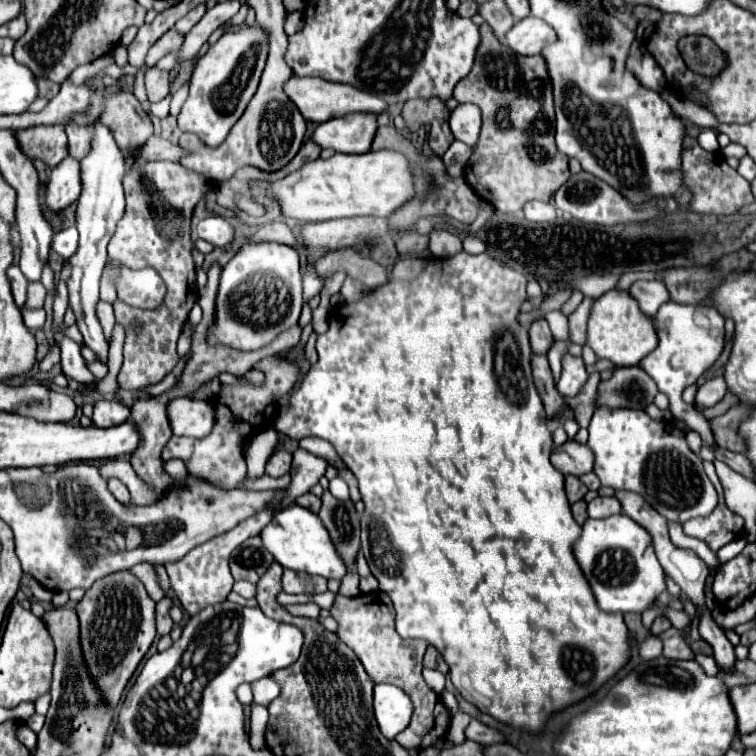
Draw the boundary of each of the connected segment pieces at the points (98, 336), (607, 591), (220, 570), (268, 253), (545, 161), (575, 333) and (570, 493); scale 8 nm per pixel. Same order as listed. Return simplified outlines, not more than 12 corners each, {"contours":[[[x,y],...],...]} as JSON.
{"contours":[[[93,123],[79,161],[79,247],[68,301],[83,343],[107,363],[97,319],[107,243],[125,213],[125,159]],[[587,519],[573,553],[603,611],[643,613],[667,589],[651,535]],[[275,509],[165,565],[187,615],[223,603],[231,551],[259,535]],[[245,243],[209,343],[259,349],[299,321],[299,253]],[[479,27],[455,101],[483,115],[465,181],[495,211],[571,173],[551,77]],[[585,297],[569,315],[571,341],[587,341],[587,319],[593,297]],[[565,477],[569,503],[583,499],[587,487],[579,477]]]}

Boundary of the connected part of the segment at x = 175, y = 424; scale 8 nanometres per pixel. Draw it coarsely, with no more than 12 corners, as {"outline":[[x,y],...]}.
{"outline":[[209,401],[167,403],[173,435],[205,437],[215,423]]}

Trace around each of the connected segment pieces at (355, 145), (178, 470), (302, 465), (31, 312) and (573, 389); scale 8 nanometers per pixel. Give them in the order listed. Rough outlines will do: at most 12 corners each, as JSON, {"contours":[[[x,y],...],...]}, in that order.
{"contours":[[[375,113],[319,123],[311,139],[339,153],[367,153]],[[179,459],[165,461],[163,469],[171,479],[187,477],[185,465]],[[305,449],[293,453],[293,481],[281,507],[325,475],[327,461]],[[21,307],[27,327],[45,325],[45,309]],[[563,355],[559,393],[577,395],[589,377],[581,357]]]}

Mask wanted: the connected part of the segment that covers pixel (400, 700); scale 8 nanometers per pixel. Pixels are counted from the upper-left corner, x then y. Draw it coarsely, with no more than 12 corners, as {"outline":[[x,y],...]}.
{"outline":[[375,685],[379,729],[393,739],[409,725],[411,699],[403,689]]}

